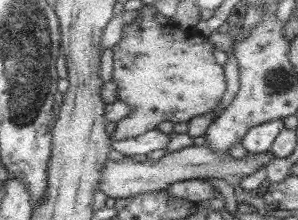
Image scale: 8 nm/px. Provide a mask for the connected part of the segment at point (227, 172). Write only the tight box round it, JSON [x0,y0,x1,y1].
[99,145,275,200]

